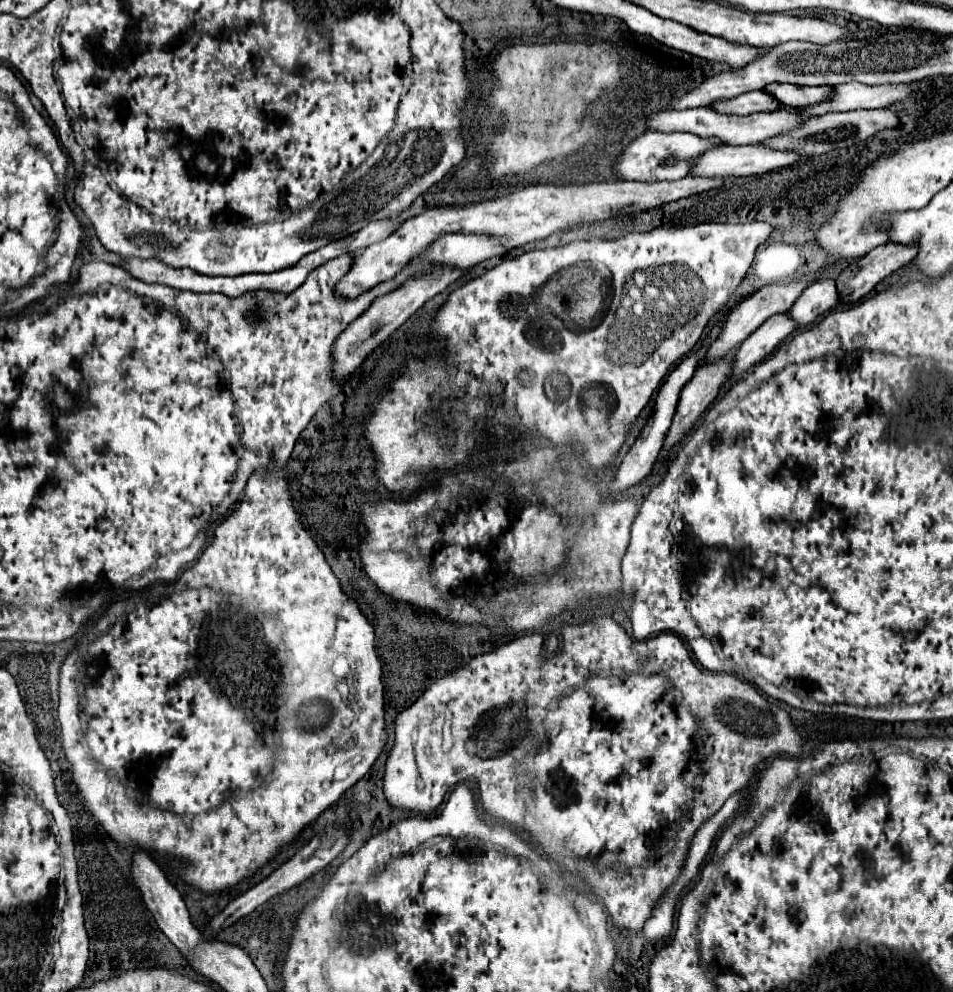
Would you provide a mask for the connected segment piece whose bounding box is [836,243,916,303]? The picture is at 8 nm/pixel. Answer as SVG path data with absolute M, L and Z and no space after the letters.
M886 243L872 249L868 255L850 263L836 279L838 297L842 303L856 303L874 289L892 271L908 265L916 257L916 247Z

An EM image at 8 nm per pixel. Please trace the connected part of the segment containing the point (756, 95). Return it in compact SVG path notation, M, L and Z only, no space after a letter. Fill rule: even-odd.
M752 91L752 93L742 93L734 99L720 99L718 103L714 103L710 107L718 113L750 115L750 113L758 113L758 111L776 111L780 107L780 103L764 91Z

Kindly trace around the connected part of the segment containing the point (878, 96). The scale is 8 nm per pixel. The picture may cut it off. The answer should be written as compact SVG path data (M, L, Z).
M844 83L832 87L834 95L826 103L816 103L814 107L798 107L796 111L806 111L808 115L824 115L830 111L852 111L852 109L882 109L896 101L910 97L910 85L862 85Z

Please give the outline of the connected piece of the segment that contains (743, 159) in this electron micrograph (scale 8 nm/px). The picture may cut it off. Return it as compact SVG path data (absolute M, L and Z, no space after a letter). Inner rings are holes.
M742 145L742 147L710 147L698 163L694 163L694 171L690 175L696 177L746 177L768 173L778 167L786 167L802 159L794 151L774 151L758 145Z

